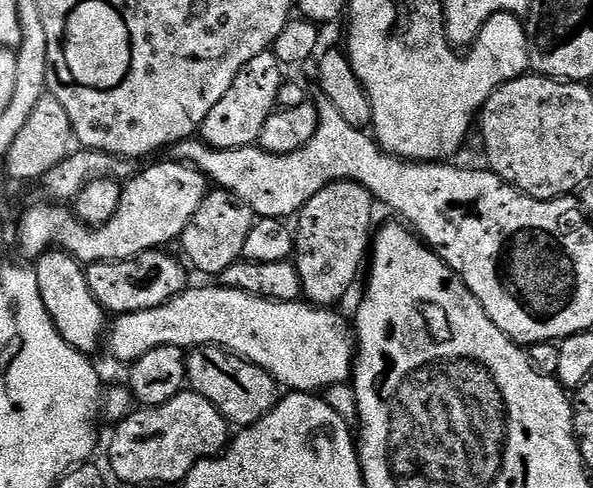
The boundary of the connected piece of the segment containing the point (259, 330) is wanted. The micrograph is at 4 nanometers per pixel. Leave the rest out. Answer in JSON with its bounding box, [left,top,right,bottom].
[108,285,356,393]

